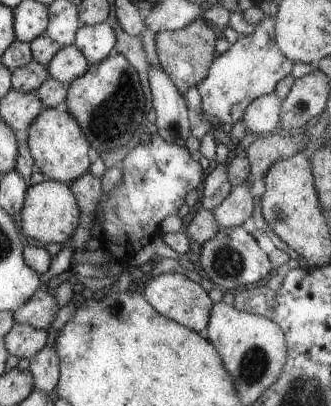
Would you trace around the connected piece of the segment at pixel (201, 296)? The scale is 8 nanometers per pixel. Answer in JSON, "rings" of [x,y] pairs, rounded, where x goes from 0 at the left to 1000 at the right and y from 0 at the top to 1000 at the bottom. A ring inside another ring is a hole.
{"rings":[[[486,672],[477,682],[435,687],[432,734],[483,776],[568,810],[604,820],[625,808],[647,744],[607,702],[574,692],[562,675]]]}

